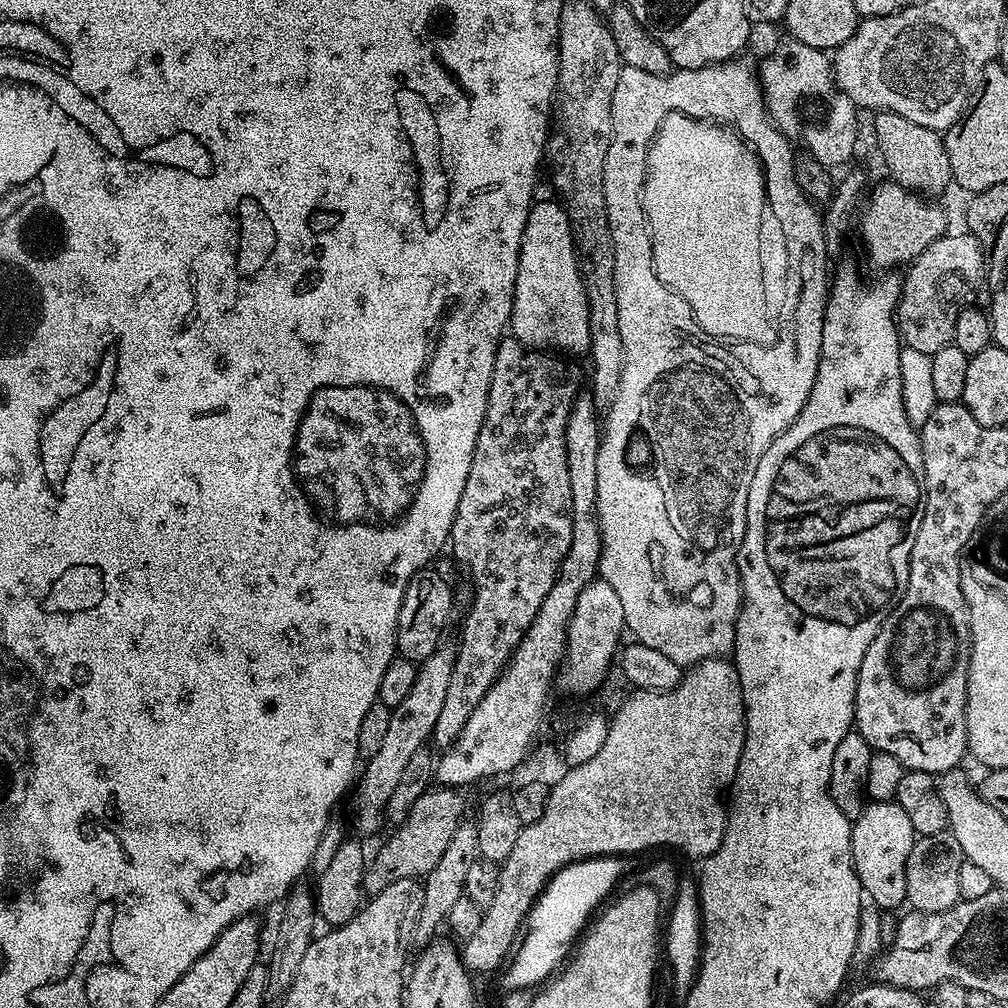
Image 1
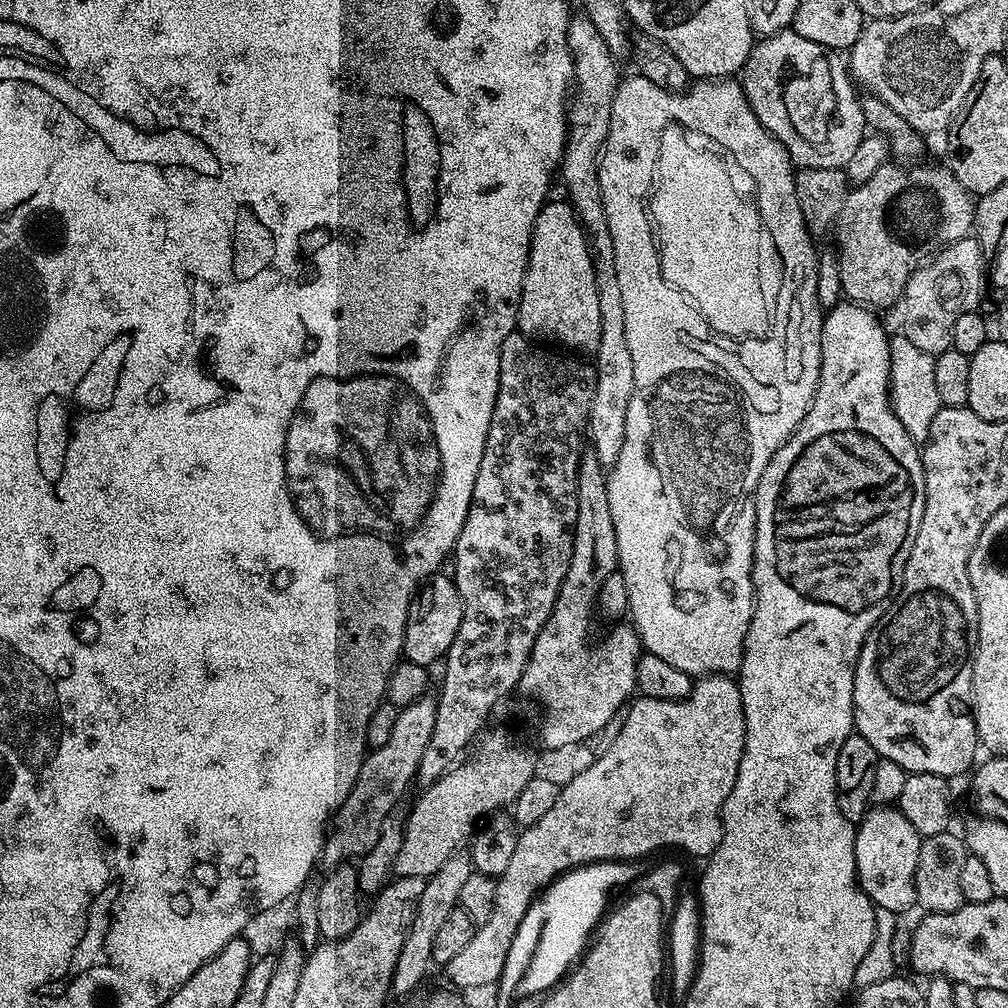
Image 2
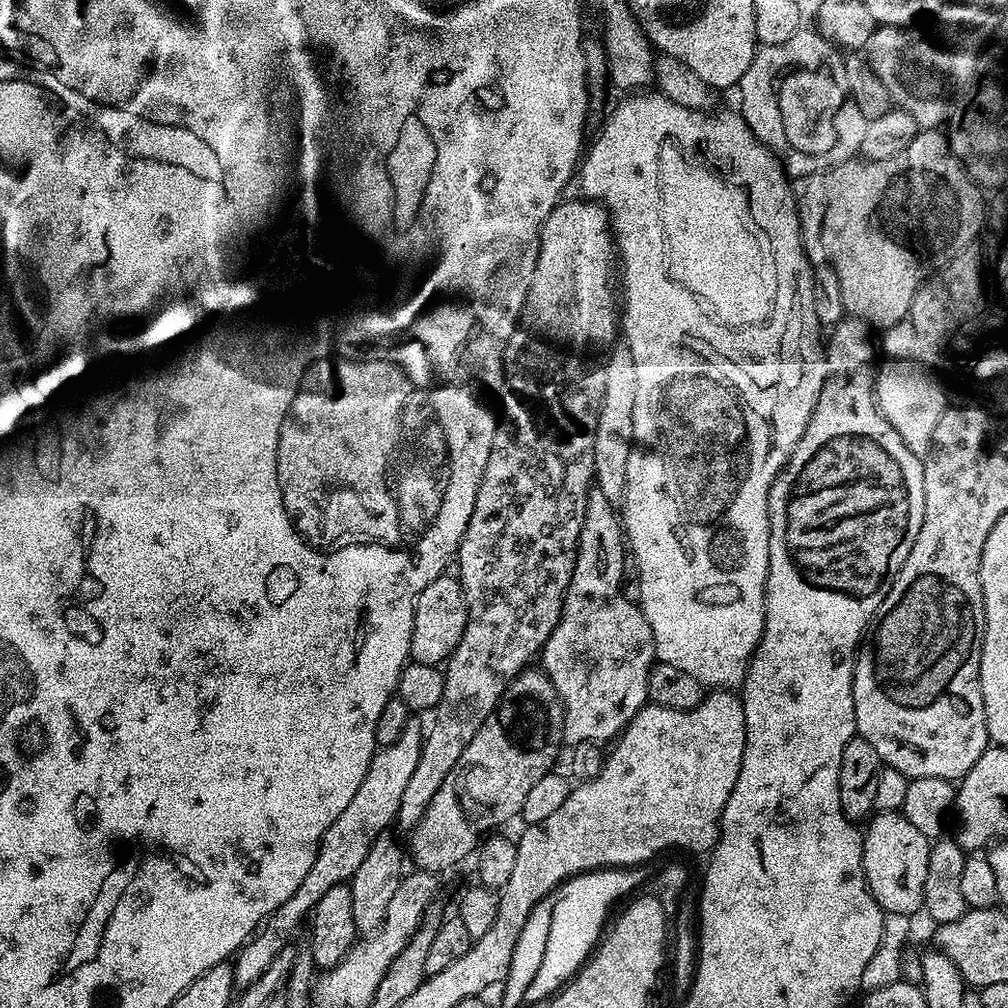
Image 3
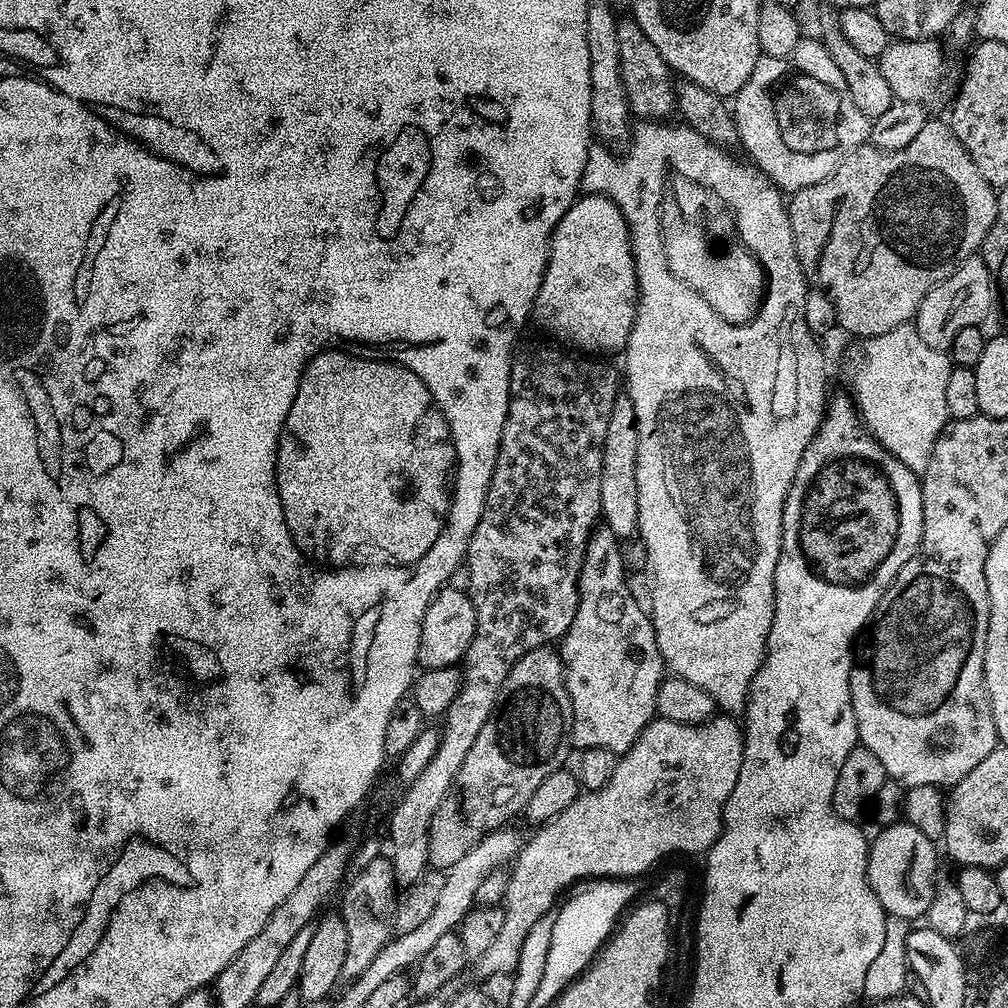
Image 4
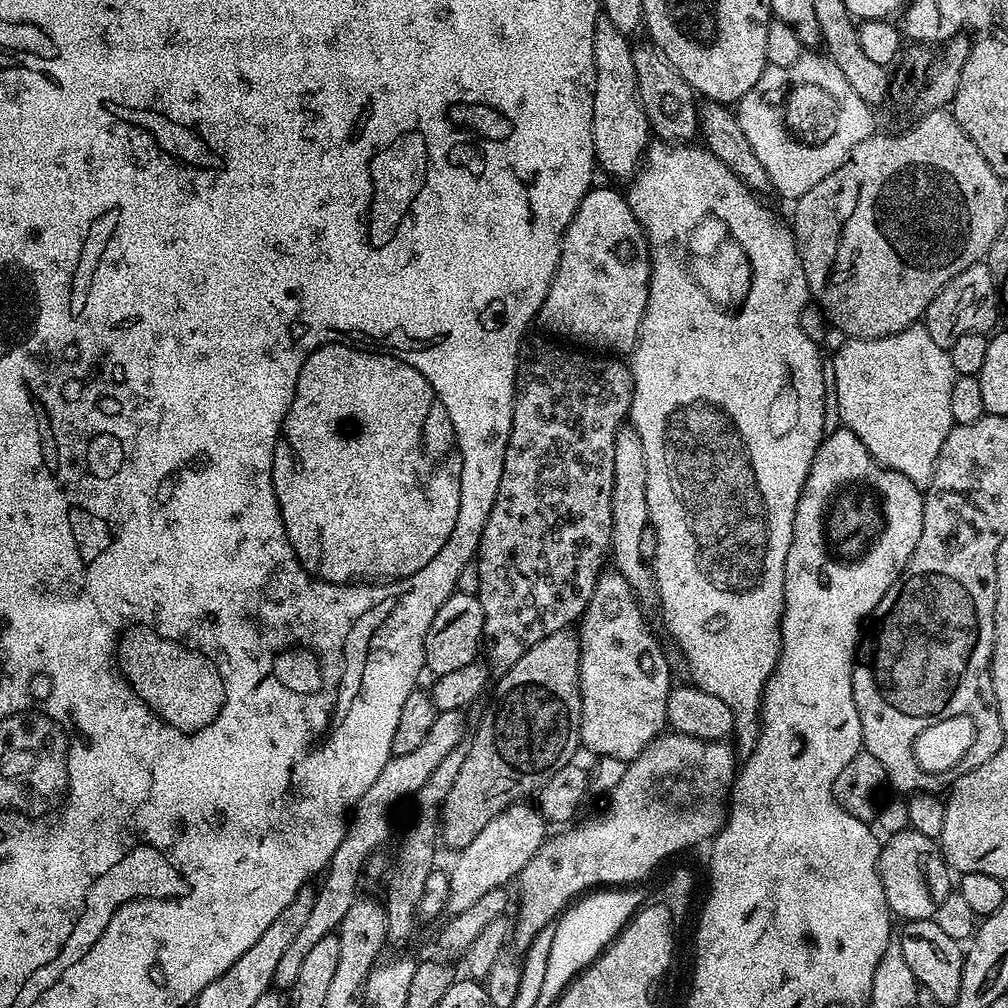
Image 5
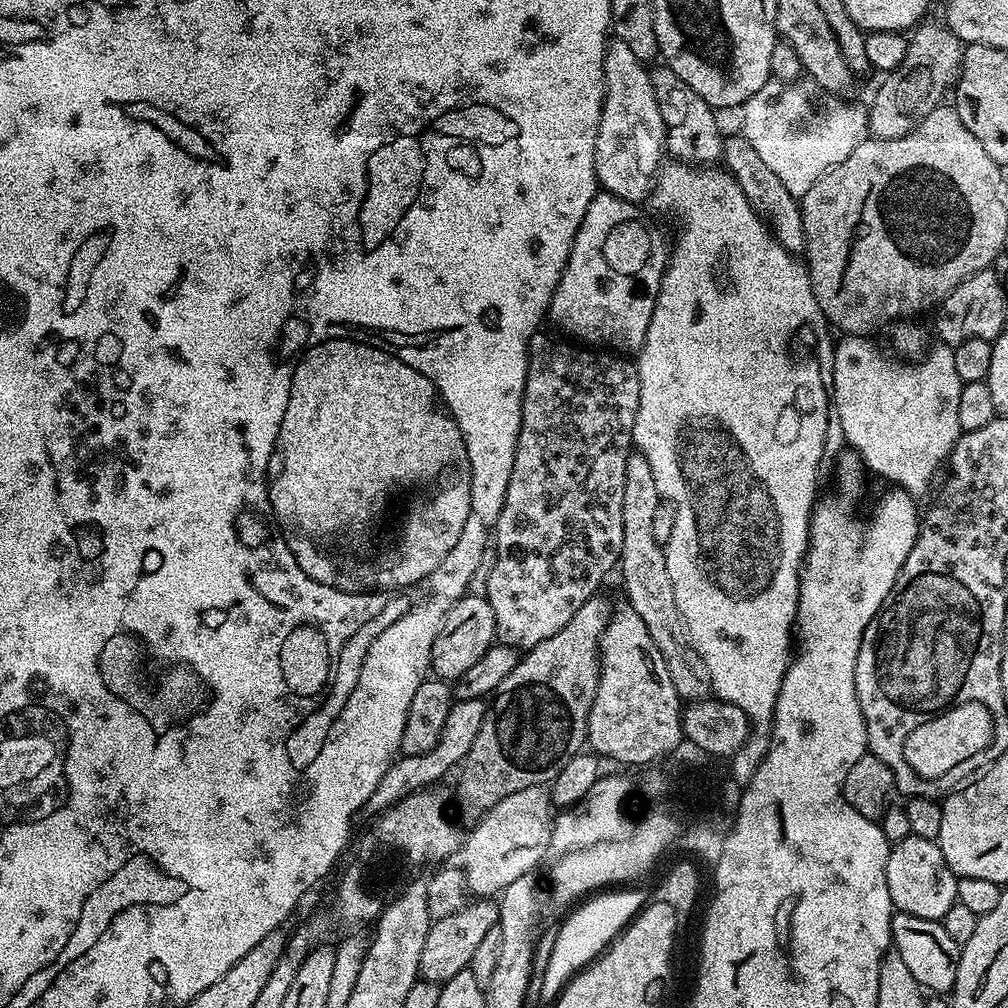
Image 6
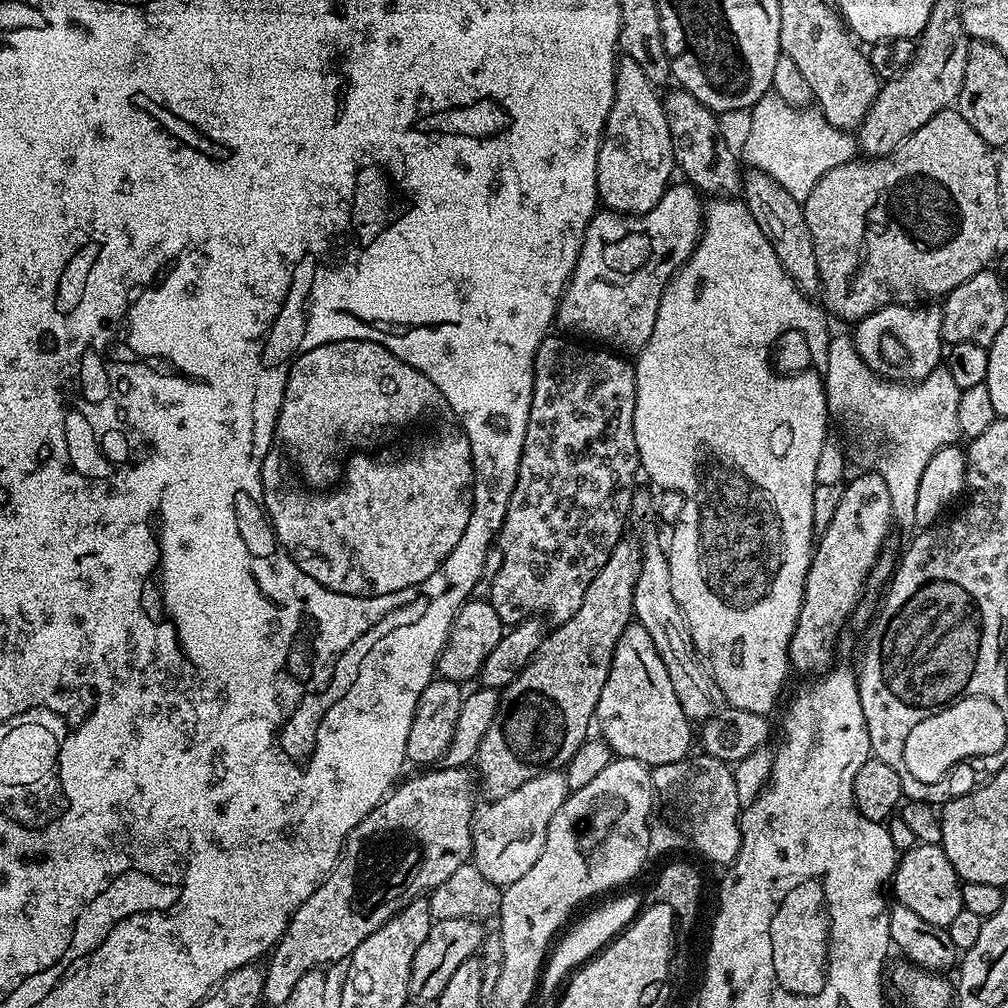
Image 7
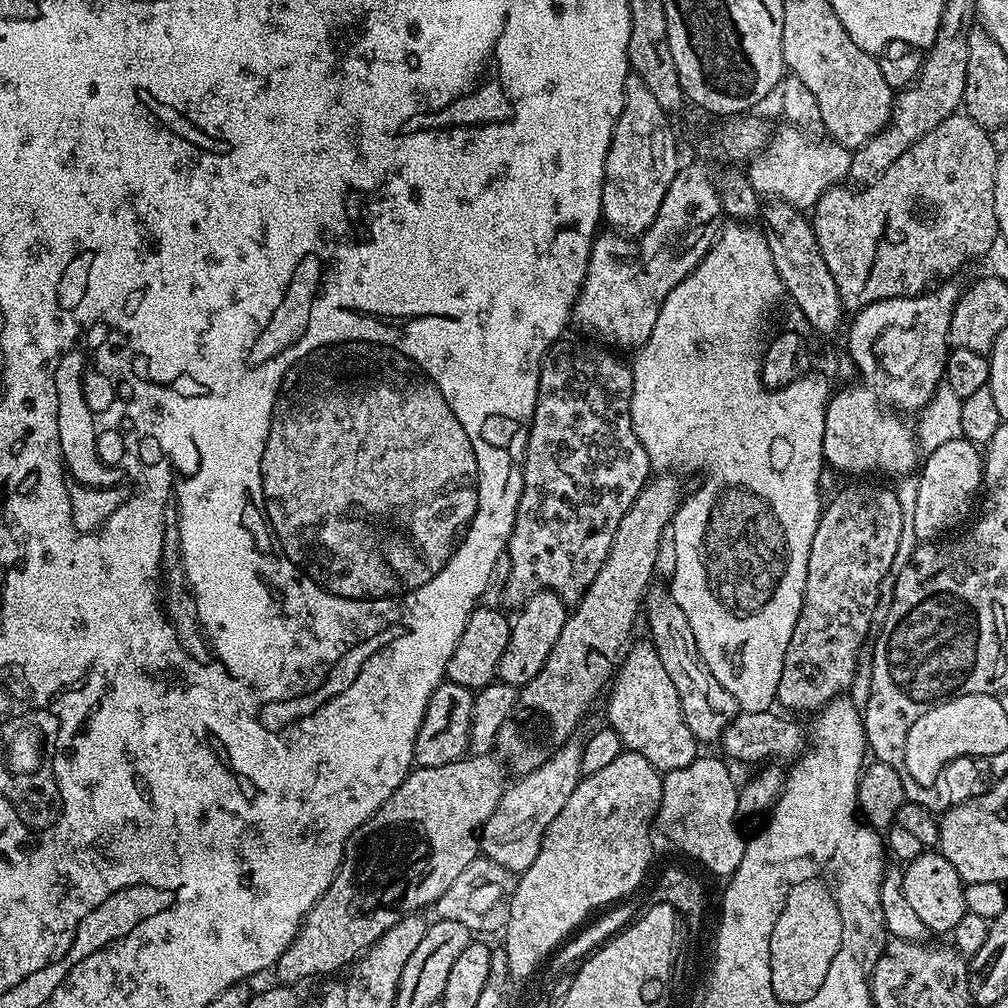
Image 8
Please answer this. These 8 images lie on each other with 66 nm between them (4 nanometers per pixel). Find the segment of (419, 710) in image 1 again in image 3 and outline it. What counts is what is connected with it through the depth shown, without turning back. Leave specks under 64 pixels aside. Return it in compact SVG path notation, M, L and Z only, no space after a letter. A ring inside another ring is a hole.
M409 722L406 730L402 730L398 742L394 742L388 748L380 748L372 755L370 766L362 778L362 786L358 786L358 790L354 793L354 798L350 798L346 810L342 810L342 814L338 814L338 818L334 818L330 830L326 830L326 834L318 846L318 854L314 858L314 866L310 866L310 871L306 873L306 878L302 878L301 884L298 885L298 890L294 890L294 894L290 894L290 898L286 898L286 902L282 902L282 906L278 906L278 910L272 912L272 915L264 921L259 931L249 939L248 943L236 953L231 961L232 982L237 989L243 990L250 986L250 982L258 982L258 978L262 978L262 974L266 972L266 966L270 966L270 962L274 962L274 958L278 958L278 954L284 948L289 947L291 940L288 939L303 924L305 927L306 921L315 912L318 902L322 902L322 894L326 894L326 890L334 890L334 886L339 884L348 884L352 875L358 870L358 866L365 861L366 854L370 852L374 840L378 838L381 832L393 827L398 814L398 805L402 802L402 794L406 791L406 785L410 783L410 777L414 774L415 768L418 767L418 758L424 745L424 738L425 733L422 728L420 732L416 722Z

